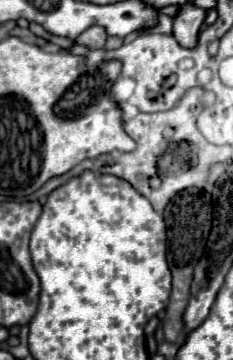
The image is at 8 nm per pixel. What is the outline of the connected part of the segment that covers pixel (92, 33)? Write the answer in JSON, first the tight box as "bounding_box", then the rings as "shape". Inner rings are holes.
{"bounding_box":[77,26,107,50],"shape":[[[91,26],[91,28],[87,28],[87,30],[77,38],[77,44],[87,46],[89,50],[97,50],[97,48],[103,48],[103,46],[105,46],[105,38],[107,38],[105,28],[101,28],[101,26]]]}

